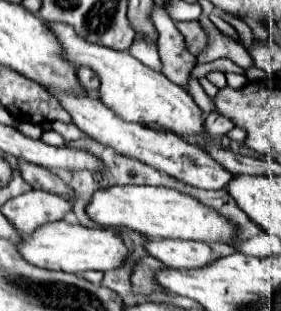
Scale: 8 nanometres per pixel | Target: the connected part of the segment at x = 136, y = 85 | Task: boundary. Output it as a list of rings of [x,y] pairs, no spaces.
[[[45,21],[47,29],[55,35],[63,49],[63,59],[69,61],[73,67],[89,67],[99,77],[99,99],[113,109],[125,121],[135,121],[141,125],[159,123],[165,131],[177,135],[197,135],[203,133],[203,117],[201,109],[195,105],[193,97],[181,89],[179,85],[171,83],[163,73],[157,73],[137,61],[129,51],[113,51],[109,47],[101,47],[97,43],[89,43],[81,39],[73,27],[63,23],[49,23]]]

